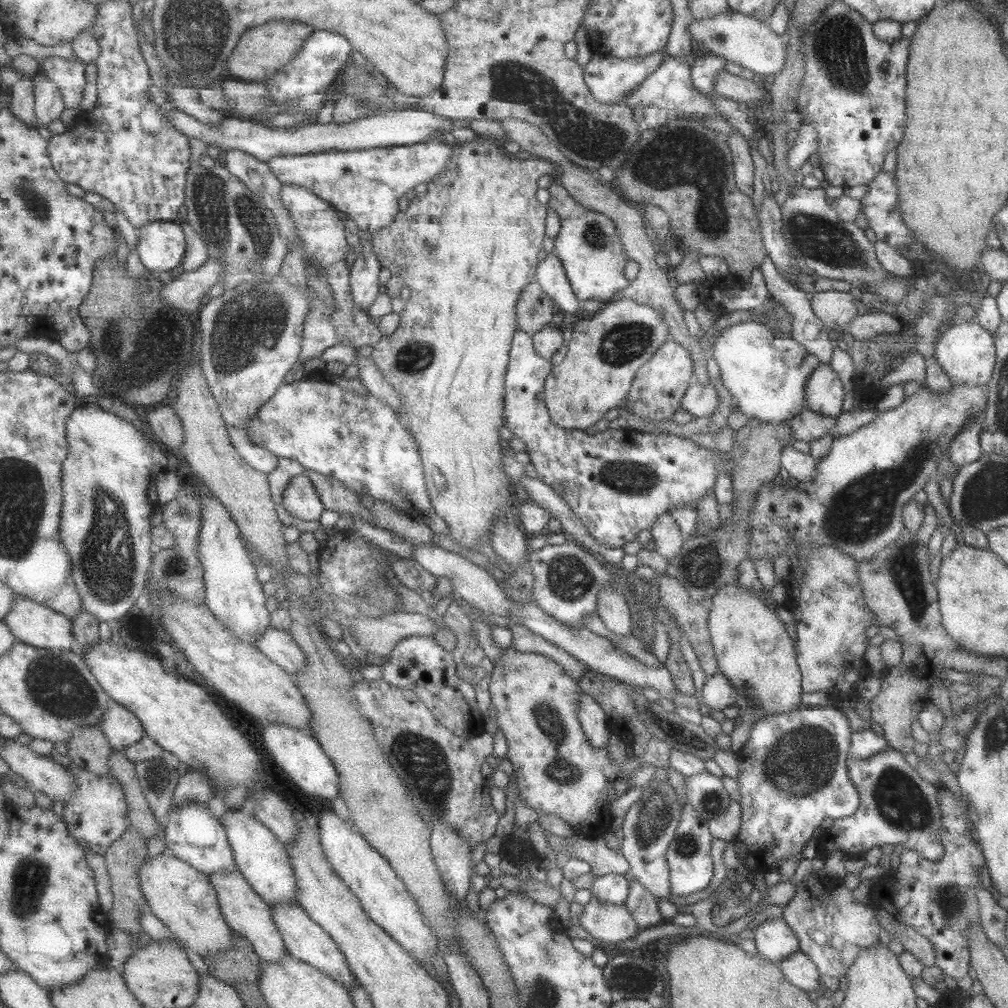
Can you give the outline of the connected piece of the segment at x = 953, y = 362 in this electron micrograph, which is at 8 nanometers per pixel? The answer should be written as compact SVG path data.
M976 319L970 321L956 320L950 324L950 328L944 332L936 343L934 357L950 377L951 383L986 386L992 378L997 357L994 335L988 332L988 329L981 327Z

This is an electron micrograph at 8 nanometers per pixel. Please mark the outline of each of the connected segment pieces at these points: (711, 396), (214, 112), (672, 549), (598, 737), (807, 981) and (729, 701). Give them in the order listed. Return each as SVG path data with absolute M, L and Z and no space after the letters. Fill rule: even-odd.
M693 381L687 388L680 406L695 417L711 416L720 403L718 392L713 384L700 384Z
M168 81L170 84L170 92L176 98L178 108L184 112L190 113L192 116L198 118L202 123L208 125L220 125L222 121L226 121L228 115L226 112L219 111L211 105L202 101L200 91L196 87L191 86L175 86L174 82Z
M668 513L656 519L652 525L651 534L655 541L656 551L667 560L676 557L685 542L678 523Z
M584 693L580 703L580 719L587 732L588 740L591 741L592 746L606 749L611 733L610 718L590 693Z
M798 950L779 962L784 978L799 989L809 991L823 991L819 970L804 954Z
M720 673L708 676L702 688L701 704L705 710L723 711L736 705L736 692L731 683Z

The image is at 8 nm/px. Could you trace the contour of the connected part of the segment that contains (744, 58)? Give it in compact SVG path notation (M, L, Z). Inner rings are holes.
M729 8L728 11L712 18L693 20L688 24L688 30L700 53L722 56L753 74L764 77L769 74L775 76L786 66L785 38L772 31L769 22L758 20L756 17L732 11Z

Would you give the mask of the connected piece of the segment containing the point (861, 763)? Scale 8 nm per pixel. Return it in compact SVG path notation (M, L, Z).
M888 745L866 760L856 760L850 756L846 760L846 766L848 775L858 790L860 807L852 816L834 819L834 824L828 828L828 833L822 840L819 840L819 856L827 858L840 849L848 856L860 857L874 846L881 847L884 844L902 844L904 849L908 849L913 856L922 861L925 861L925 858L928 858L928 862L929 860L938 860L944 856L944 845L942 845L942 839L938 835L938 830L942 826L940 803L936 797L938 787L923 780L919 771L906 761L903 752Z

